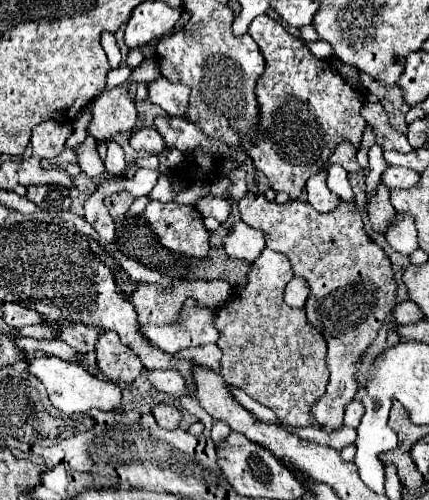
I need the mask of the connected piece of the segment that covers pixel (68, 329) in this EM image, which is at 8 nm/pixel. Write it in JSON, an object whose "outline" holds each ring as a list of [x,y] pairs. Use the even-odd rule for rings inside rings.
{"outline":[[[59,321],[59,323],[63,325],[63,331],[59,337],[81,353],[93,351],[97,337],[103,333],[103,329],[87,329],[85,325],[79,325],[79,323],[69,323],[69,321]]]}

